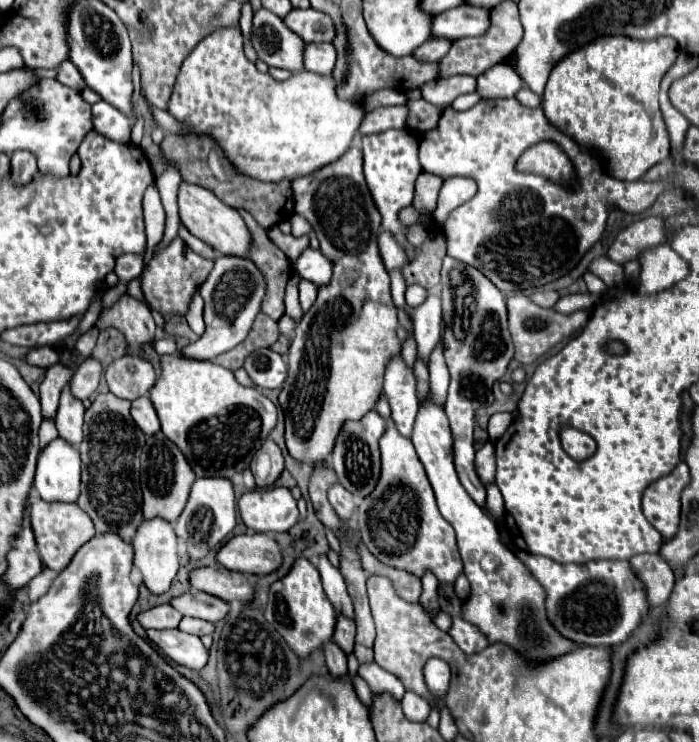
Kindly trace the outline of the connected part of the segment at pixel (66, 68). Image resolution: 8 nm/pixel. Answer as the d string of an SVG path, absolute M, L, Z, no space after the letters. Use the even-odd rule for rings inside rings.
M63 61L63 63L57 67L57 77L61 79L63 85L67 85L67 87L75 87L77 91L81 91L81 89L85 87L83 77L79 75L77 67L75 67L71 61Z

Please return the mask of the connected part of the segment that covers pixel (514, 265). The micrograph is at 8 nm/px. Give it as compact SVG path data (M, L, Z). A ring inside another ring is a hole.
M409 99L405 105L409 109L405 127L417 135L427 133L419 145L419 161L423 163L423 169L441 179L461 175L471 177L477 183L473 199L453 209L443 225L447 255L477 267L501 291L541 287L567 275L603 235L605 221L613 207L625 213L643 213L663 191L661 183L619 181L607 175L595 157L561 129L551 125L541 107L527 109L515 99L483 99L473 109L461 113L449 107L443 109L431 105L425 99ZM545 139L555 141L569 159L573 159L583 189L571 193L539 177L515 171L519 155L527 147ZM505 199L507 209L503 215L501 205ZM583 209L591 209L595 217L583 219Z

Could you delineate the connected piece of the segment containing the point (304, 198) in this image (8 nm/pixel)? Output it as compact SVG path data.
M351 145L335 163L331 163L331 165L327 165L327 167L315 171L315 175L309 175L309 177L305 177L305 179L295 179L295 183L291 183L291 187L293 187L295 211L297 211L299 215L303 215L303 217L311 223L311 227L313 227L313 231L315 231L315 235L317 235L317 239L319 239L319 243L321 243L321 253L323 253L323 255L331 261L331 265L333 265L333 277L331 277L329 285L319 287L319 297L317 297L317 301L315 301L313 307L303 315L303 319L299 321L299 325L297 325L297 329L295 329L295 335L293 335L293 341L291 341L291 347L289 347L289 361L287 361L289 371L287 371L287 379L285 379L285 383L283 383L283 389L281 389L281 393L279 393L279 403L281 403L283 413L285 413L285 439L287 439L287 449L289 449L289 453L291 453L297 461L301 461L301 463L311 463L311 465L313 465L313 463L317 463L317 461L323 461L323 459L331 453L331 447L333 447L333 443L335 443L335 435L339 433L339 427L341 427L347 419L361 419L369 409L375 407L375 403L377 403L377 399L379 399L379 393L383 391L383 373L385 373L385 365L387 365L387 361L391 359L391 355L399 353L401 341L397 341L397 337L395 337L395 329L399 327L399 323L397 323L397 307L393 305L393 299L391 299L391 277L389 277L387 269L383 267L383 259L381 259L379 243L377 243L379 233L381 233L381 213L379 213L379 209L377 209L377 205L375 205L375 201L373 201L373 197L371 197L371 193L369 193L369 187L367 187L367 183L365 183L361 149L359 149L357 145Z

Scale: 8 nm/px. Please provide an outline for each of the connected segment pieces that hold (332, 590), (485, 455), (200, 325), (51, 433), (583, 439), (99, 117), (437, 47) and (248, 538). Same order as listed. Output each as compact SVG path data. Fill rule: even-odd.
M319 555L317 561L317 569L321 573L321 581L323 581L323 589L327 593L327 597L331 599L335 611L347 615L353 619L353 611L351 611L351 597L347 593L343 575L339 573L337 567L331 565L331 561L327 559L327 555Z
M487 441L482 448L477 450L474 465L479 479L481 479L481 483L483 483L485 487L491 485L491 483L495 483L495 446L492 442Z
M199 295L193 297L191 309L189 309L189 313L187 313L185 319L187 319L189 327L191 327L197 335L201 335L201 333L205 331L205 323L203 323L203 299L201 299Z
M43 419L41 423L41 429L39 429L39 439L41 439L41 447L43 443L49 443L51 439L55 439L57 433L57 427L55 427L55 421L53 419Z
M573 427L561 429L561 445L563 449L577 461L583 461L595 453L595 441L587 433L581 433Z
M105 101L93 105L93 129L115 141L127 141L131 135L127 115L123 115L119 109Z
M429 39L413 51L413 57L423 63L435 63L435 61L443 59L443 55L447 55L449 47L451 47L451 41L447 41L447 39Z
M269 533L235 535L217 553L217 561L233 571L267 575L281 563L281 549Z

